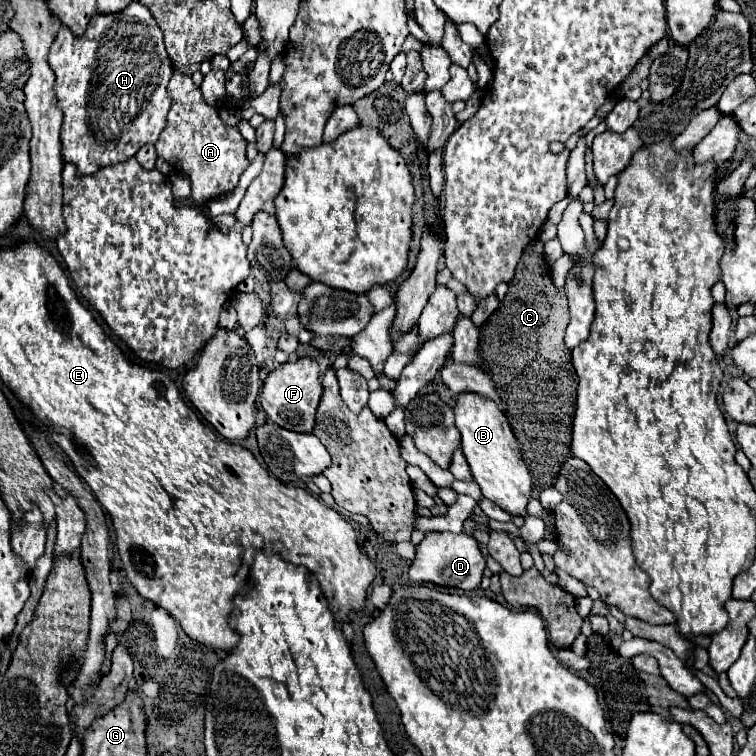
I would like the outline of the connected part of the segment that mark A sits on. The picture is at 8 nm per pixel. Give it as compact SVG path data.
M174 72L170 84L168 84L168 92L172 98L172 108L168 112L168 122L164 132L160 134L158 142L156 142L156 152L158 156L162 156L174 170L186 174L192 182L192 200L196 204L206 204L210 198L218 198L222 194L228 194L236 188L242 172L248 168L248 158L246 158L246 142L240 136L238 128L228 128L220 116L218 110L208 106L200 94L200 88L192 84L192 78L188 74L182 72Z

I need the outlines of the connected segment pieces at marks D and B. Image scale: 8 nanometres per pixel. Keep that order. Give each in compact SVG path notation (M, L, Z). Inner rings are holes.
M426 532L424 540L416 546L416 558L410 564L408 578L412 582L428 582L442 588L460 588L460 590L474 590L480 586L484 576L484 556L478 548L474 536L460 532Z
M472 392L458 396L454 414L456 428L462 434L462 450L482 494L498 504L502 510L506 510L510 516L528 516L526 506L532 498L532 478L506 416L492 400L480 398Z

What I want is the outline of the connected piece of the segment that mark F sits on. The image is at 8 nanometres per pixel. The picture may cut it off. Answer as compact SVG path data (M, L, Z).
M300 358L296 362L286 362L268 374L262 394L260 394L260 402L266 416L274 424L286 430L312 432L314 414L316 414L320 396L322 396L322 384L318 380L318 362L312 358Z

